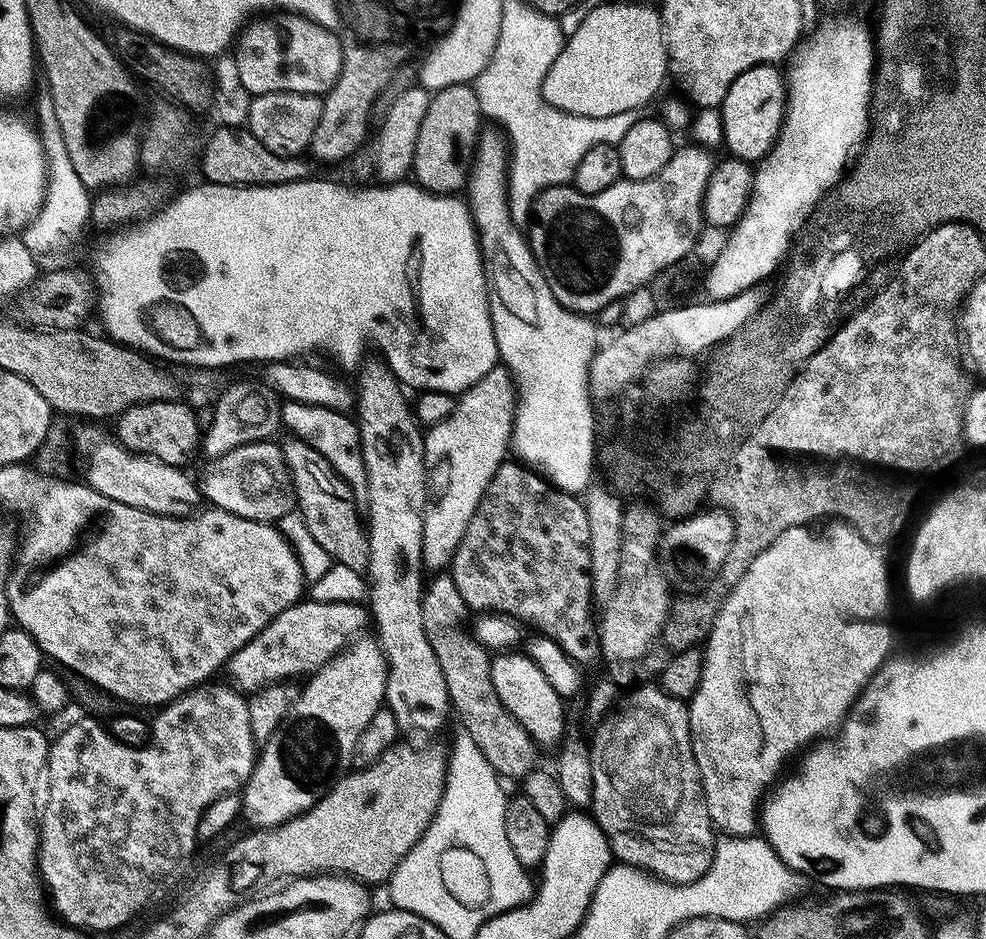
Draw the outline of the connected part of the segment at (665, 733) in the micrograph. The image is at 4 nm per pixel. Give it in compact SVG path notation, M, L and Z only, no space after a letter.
M644 682L641 688L634 689L626 698L624 696L615 711L604 716L594 730L596 733L590 736L594 774L590 812L606 834L613 857L621 864L641 868L657 880L667 880L670 884L689 884L702 878L712 865L718 836L704 801L694 758L688 704L655 683Z

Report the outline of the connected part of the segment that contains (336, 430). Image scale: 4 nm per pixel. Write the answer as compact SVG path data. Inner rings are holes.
M288 400L279 409L281 425L286 426L293 437L314 446L330 462L336 475L342 477L350 486L352 497L355 498L356 508L361 512L367 511L369 506L367 472L362 456L357 423L347 413L318 405L308 405Z

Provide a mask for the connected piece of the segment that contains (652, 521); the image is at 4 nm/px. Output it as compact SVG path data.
M629 503L623 509L624 544L621 546L617 589L608 603L603 605L604 621L601 619L598 624L601 657L612 664L628 664L631 660L639 662L645 659L653 651L652 644L654 648L659 641L660 631L667 624L670 611L668 584L660 573L661 565L658 563L662 516L651 503L638 503Z

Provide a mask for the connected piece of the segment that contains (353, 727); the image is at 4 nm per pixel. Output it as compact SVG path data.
M356 638L352 640L343 651L337 653L332 660L326 662L317 672L307 677L306 682L308 682L308 685L303 685L300 688L300 697L298 697L293 705L289 706L289 712L282 718L281 724L270 734L268 740L263 742L248 783L242 789L242 816L245 821L248 819L252 823L251 827L253 829L273 828L279 824L284 824L288 820L292 820L296 816L301 816L307 808L313 808L332 789L332 785L353 767L352 755L356 749L360 731L366 726L366 722L370 722L370 718L374 718L374 714L378 714L380 708L385 707L384 691L386 690L386 682L388 681L388 659L384 657L384 651L381 650L379 643L375 639L362 639Z

